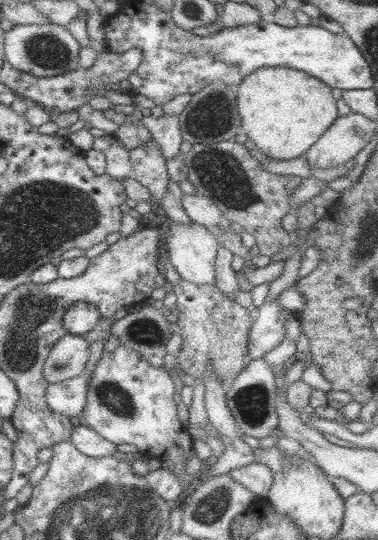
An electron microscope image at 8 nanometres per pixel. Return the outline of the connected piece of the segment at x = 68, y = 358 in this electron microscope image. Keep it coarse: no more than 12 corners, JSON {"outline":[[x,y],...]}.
{"outline":[[67,334],[49,350],[47,384],[86,371],[91,344]]}

